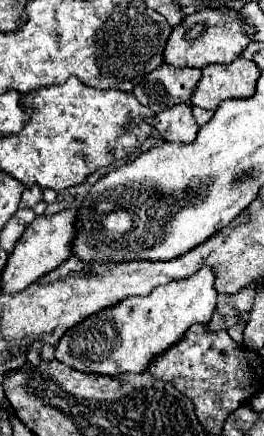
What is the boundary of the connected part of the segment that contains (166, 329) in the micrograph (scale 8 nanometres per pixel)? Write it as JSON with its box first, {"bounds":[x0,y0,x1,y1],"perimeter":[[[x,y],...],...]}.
{"bounds":[57,267,215,375],"perimeter":[[[203,267],[193,277],[155,287],[147,297],[127,297],[119,305],[99,311],[71,327],[57,343],[57,361],[93,375],[143,373],[167,349],[177,345],[195,323],[209,323],[215,311],[215,275]]]}

